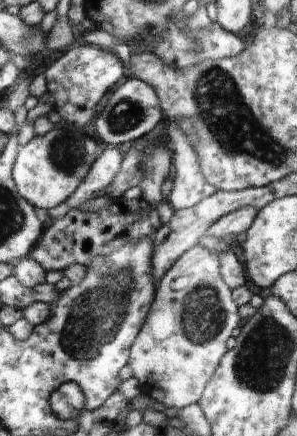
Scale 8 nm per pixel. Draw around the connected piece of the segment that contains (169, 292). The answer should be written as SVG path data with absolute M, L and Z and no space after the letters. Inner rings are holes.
M200 244L186 250L160 278L149 314L134 344L130 346L128 366L140 384L140 393L147 399L178 410L198 403L220 360L228 352L228 338L231 337L232 331L243 323L238 310L232 299L231 289L221 278L217 252L210 252Z

